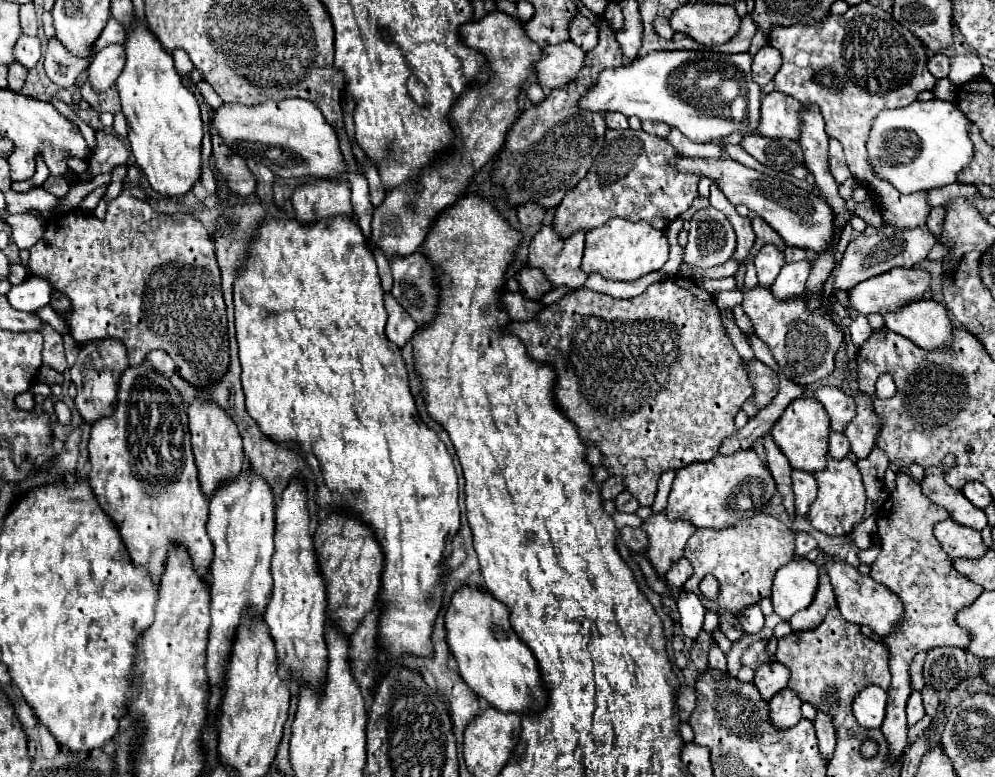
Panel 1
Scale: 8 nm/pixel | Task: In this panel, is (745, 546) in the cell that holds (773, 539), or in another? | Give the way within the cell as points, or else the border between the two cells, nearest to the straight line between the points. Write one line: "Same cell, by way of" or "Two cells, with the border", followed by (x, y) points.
Same cell, by way of (759, 539)

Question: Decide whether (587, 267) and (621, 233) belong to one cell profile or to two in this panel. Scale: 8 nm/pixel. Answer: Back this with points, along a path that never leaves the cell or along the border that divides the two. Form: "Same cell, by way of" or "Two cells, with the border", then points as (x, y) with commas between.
Same cell, by way of (598, 253)

